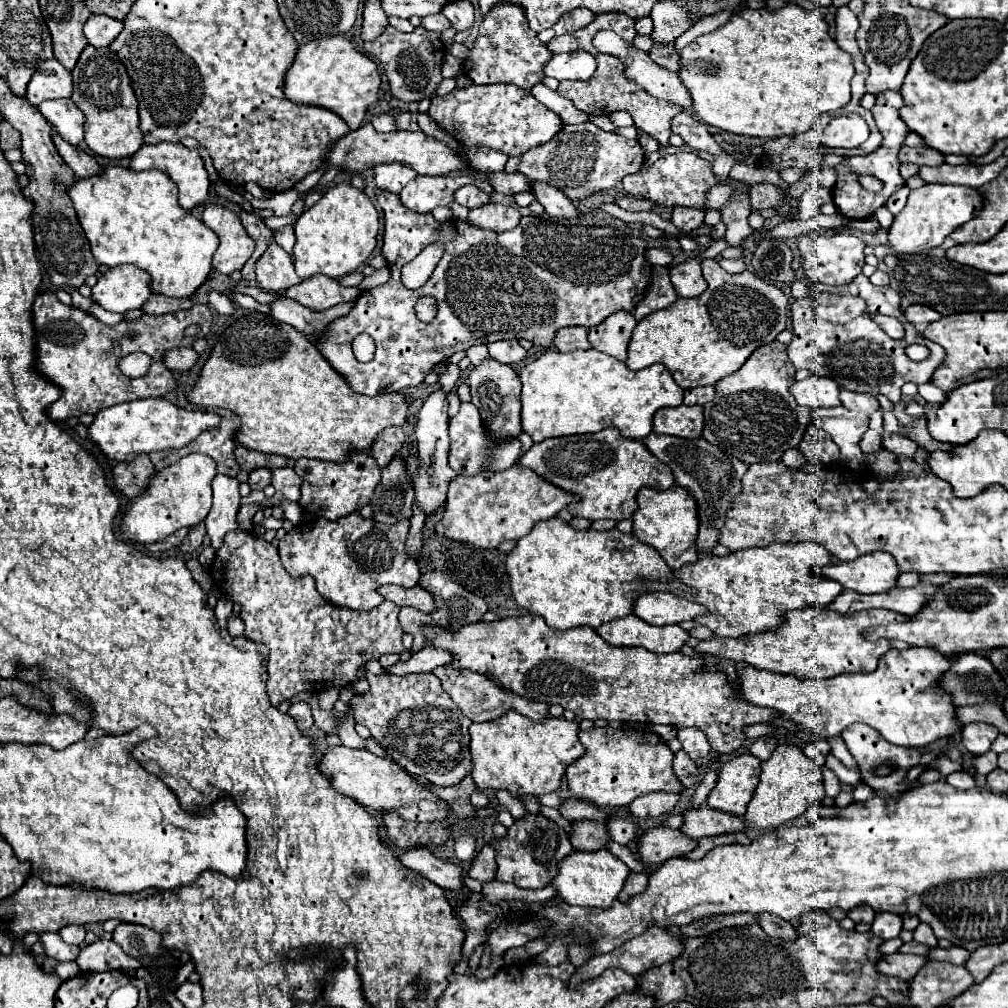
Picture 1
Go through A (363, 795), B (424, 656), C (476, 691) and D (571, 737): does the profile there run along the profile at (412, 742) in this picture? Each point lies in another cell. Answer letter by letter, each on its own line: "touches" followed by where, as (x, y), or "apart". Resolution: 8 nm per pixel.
A: touches (403, 769)
B: touches (407, 674)
C: touches (450, 697)
D: touches (469, 749)

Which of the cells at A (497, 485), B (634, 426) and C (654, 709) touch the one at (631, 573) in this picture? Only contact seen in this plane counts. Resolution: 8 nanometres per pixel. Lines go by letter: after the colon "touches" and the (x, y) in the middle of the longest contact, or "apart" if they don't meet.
A: touches (534, 524)
B: apart
C: touches (560, 629)

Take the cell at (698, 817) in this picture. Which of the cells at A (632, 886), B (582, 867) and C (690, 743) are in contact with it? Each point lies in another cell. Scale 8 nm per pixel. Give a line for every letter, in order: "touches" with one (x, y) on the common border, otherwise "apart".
A: apart
B: apart
C: apart

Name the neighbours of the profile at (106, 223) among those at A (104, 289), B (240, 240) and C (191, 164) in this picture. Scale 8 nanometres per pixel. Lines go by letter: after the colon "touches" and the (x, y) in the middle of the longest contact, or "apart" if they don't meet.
A: touches (141, 271)
B: touches (216, 236)
C: touches (168, 178)

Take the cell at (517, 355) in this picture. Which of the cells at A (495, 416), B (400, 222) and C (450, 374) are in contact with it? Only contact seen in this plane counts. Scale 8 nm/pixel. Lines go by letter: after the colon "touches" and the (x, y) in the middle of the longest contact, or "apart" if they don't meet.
A: touches (500, 362)
B: touches (502, 339)
C: apart

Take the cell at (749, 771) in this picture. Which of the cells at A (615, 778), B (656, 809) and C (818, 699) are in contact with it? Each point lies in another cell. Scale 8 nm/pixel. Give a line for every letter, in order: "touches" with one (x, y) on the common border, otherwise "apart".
A: apart
B: apart
C: apart

